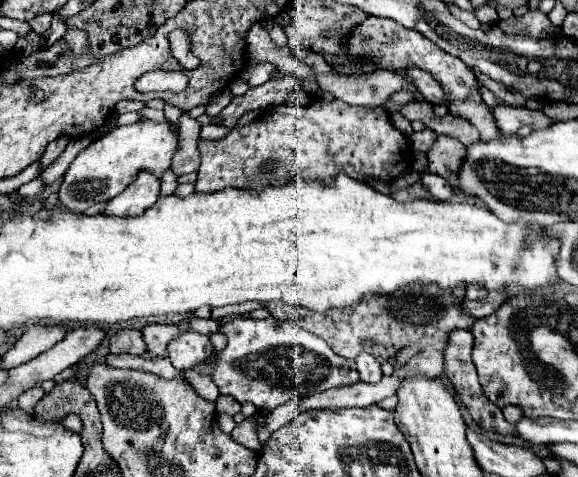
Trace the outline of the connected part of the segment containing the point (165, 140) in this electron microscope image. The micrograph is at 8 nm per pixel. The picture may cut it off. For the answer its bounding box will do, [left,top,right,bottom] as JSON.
[59,120,177,212]

